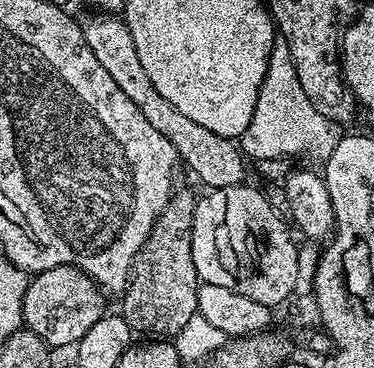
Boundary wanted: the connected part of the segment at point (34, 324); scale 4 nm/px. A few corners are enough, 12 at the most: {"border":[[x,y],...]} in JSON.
{"border":[[72,264],[29,279],[24,324],[71,349],[105,315],[100,285]]}

